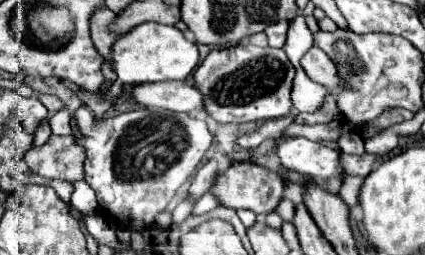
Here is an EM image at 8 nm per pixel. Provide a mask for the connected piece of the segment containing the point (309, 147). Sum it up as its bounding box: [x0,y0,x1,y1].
[275,136,343,182]

